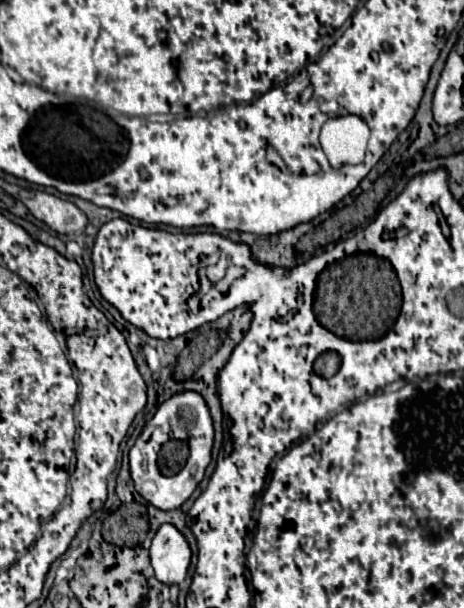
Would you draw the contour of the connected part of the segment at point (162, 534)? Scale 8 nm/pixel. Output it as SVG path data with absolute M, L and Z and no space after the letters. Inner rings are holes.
M163 524L151 542L151 566L163 584L181 584L187 576L191 550L183 534L171 524Z

